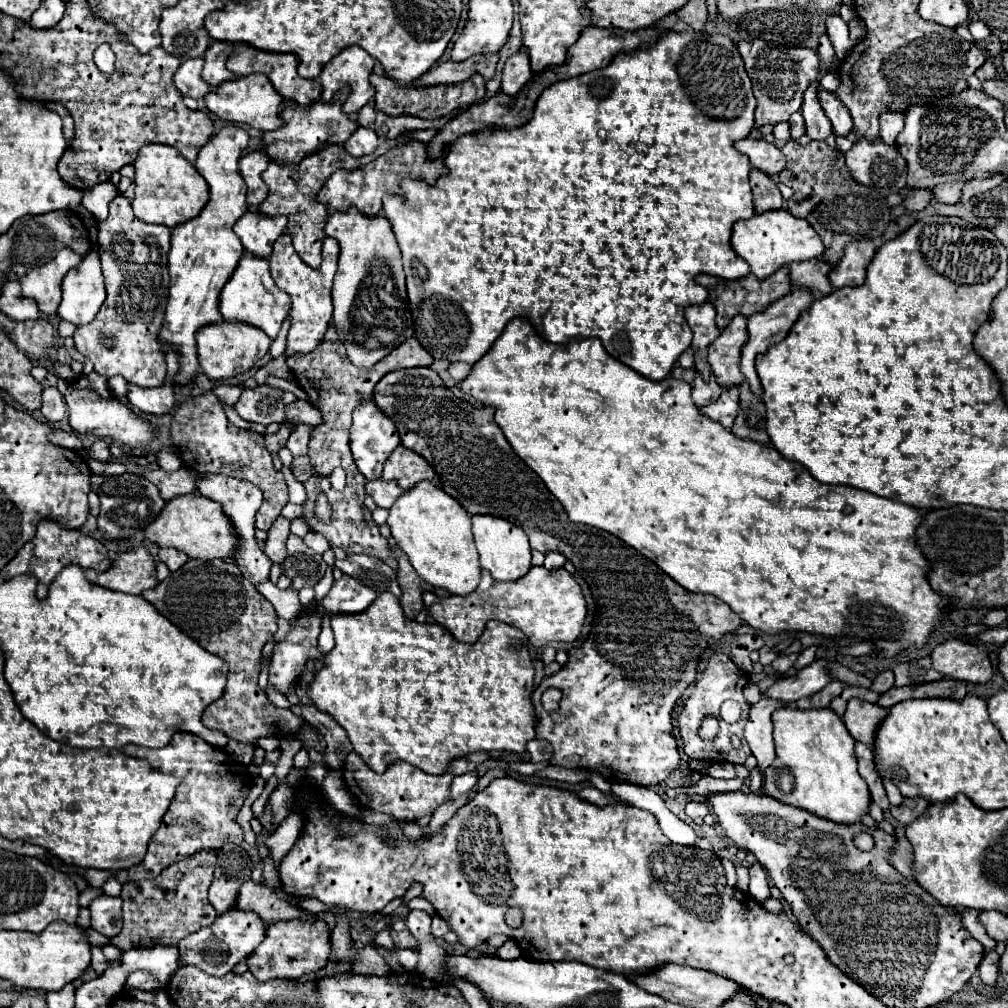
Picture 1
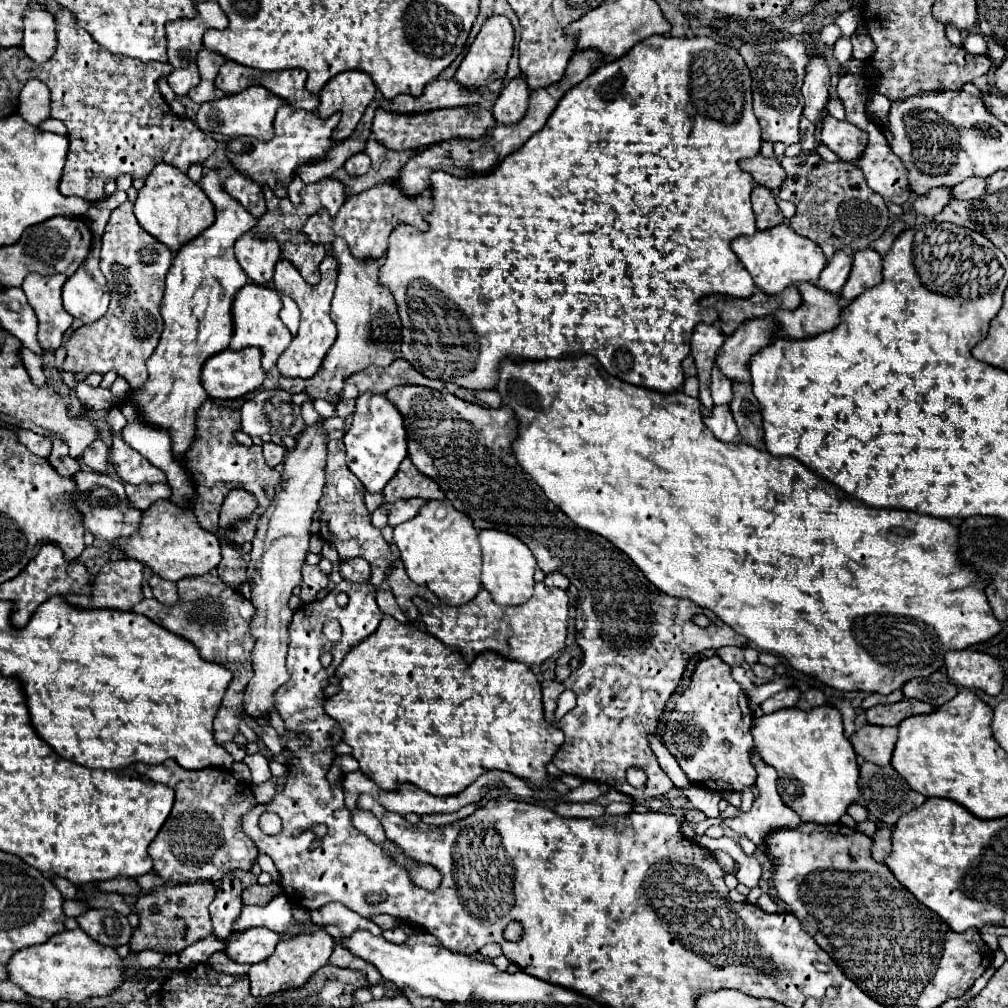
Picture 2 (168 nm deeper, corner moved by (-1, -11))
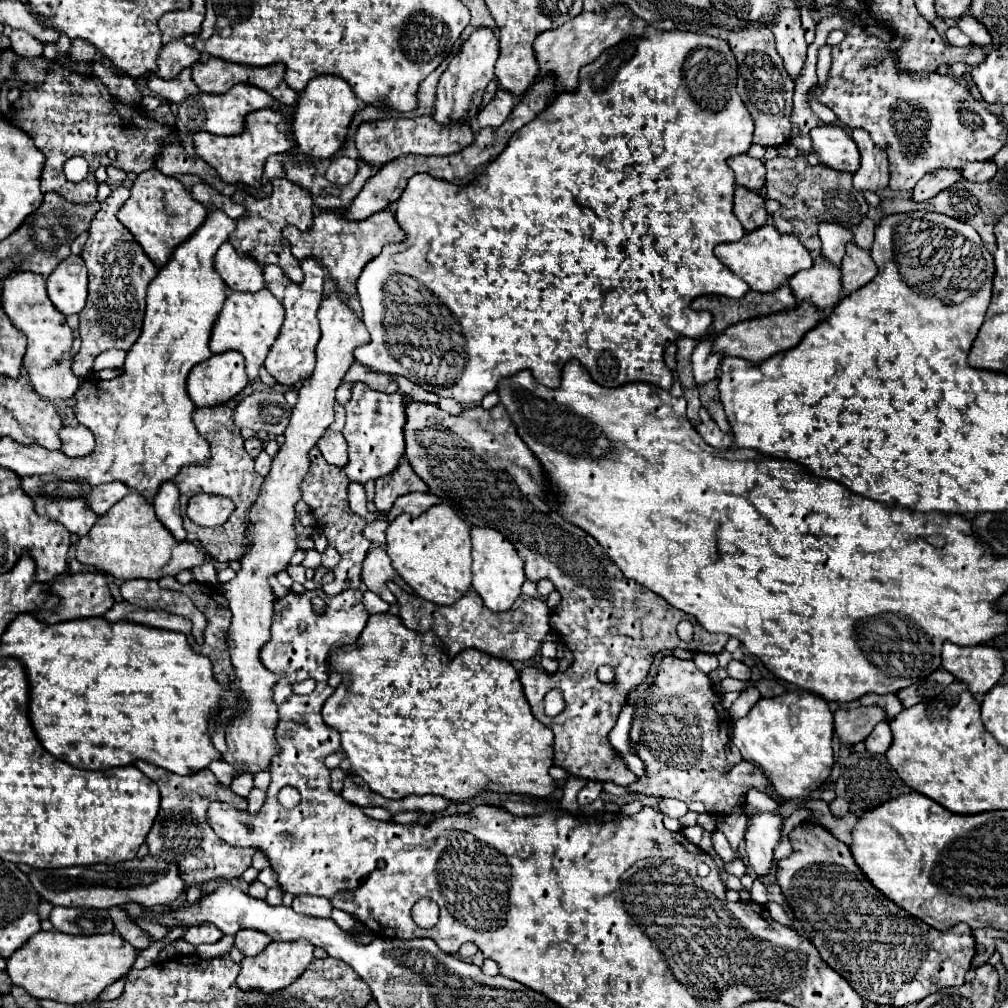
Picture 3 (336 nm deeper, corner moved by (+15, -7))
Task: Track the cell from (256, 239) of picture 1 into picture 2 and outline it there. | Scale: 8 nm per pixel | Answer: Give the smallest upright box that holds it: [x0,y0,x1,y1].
[234,233,280,285]

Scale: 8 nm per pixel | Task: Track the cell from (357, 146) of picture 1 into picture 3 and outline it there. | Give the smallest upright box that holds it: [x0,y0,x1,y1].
[326,155,358,185]

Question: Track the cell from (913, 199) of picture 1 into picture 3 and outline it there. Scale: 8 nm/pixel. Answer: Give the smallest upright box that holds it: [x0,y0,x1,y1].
[912,171,960,203]

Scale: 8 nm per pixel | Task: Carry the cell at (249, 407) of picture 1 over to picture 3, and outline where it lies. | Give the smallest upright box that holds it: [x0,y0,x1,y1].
[234,389,292,435]

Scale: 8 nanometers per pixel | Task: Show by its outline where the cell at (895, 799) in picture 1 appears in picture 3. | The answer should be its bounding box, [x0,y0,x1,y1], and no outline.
[864,721,892,753]

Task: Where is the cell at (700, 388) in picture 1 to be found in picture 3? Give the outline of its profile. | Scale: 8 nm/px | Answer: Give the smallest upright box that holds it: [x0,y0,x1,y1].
[692,341,720,385]

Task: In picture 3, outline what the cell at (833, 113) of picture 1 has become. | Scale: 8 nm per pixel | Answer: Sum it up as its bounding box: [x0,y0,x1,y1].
[810,125,860,173]

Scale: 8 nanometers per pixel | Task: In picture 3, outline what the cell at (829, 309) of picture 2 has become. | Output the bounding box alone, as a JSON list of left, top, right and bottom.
[788,257,840,313]

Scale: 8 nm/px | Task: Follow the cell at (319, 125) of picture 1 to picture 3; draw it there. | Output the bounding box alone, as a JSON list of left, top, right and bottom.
[194,109,296,187]

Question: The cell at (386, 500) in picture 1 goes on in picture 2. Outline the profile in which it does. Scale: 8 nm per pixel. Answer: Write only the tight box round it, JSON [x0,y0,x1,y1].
[386,499,426,527]

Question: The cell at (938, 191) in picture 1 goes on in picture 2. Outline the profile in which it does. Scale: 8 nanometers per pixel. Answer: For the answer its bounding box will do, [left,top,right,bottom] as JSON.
[952,177,986,199]

